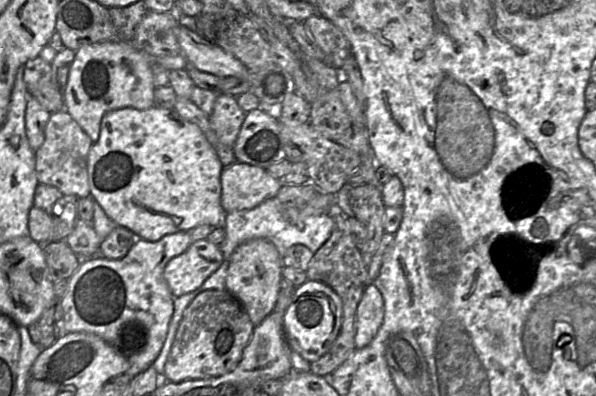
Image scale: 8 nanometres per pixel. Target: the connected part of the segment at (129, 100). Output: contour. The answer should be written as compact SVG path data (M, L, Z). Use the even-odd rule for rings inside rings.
M105 41L86 44L75 51L70 66L67 84L63 92L66 110L93 142L100 134L103 116L121 108L146 109L154 104L153 66L161 65L166 70L186 69L188 61L180 53L175 56L153 56L126 41Z

